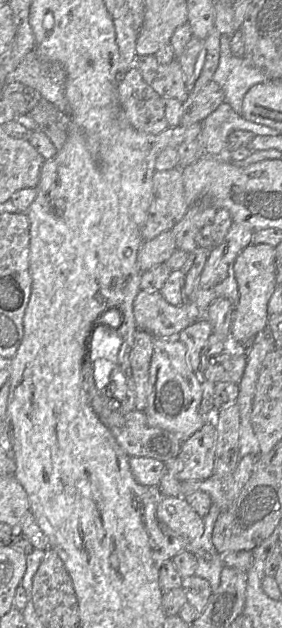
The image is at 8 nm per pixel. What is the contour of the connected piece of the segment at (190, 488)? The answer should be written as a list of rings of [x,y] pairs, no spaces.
[[[248,454],[240,457],[233,473],[226,477],[211,475],[206,479],[181,482],[181,496],[200,490],[209,494],[212,503],[221,510],[227,509],[239,495],[251,476],[257,455]]]

